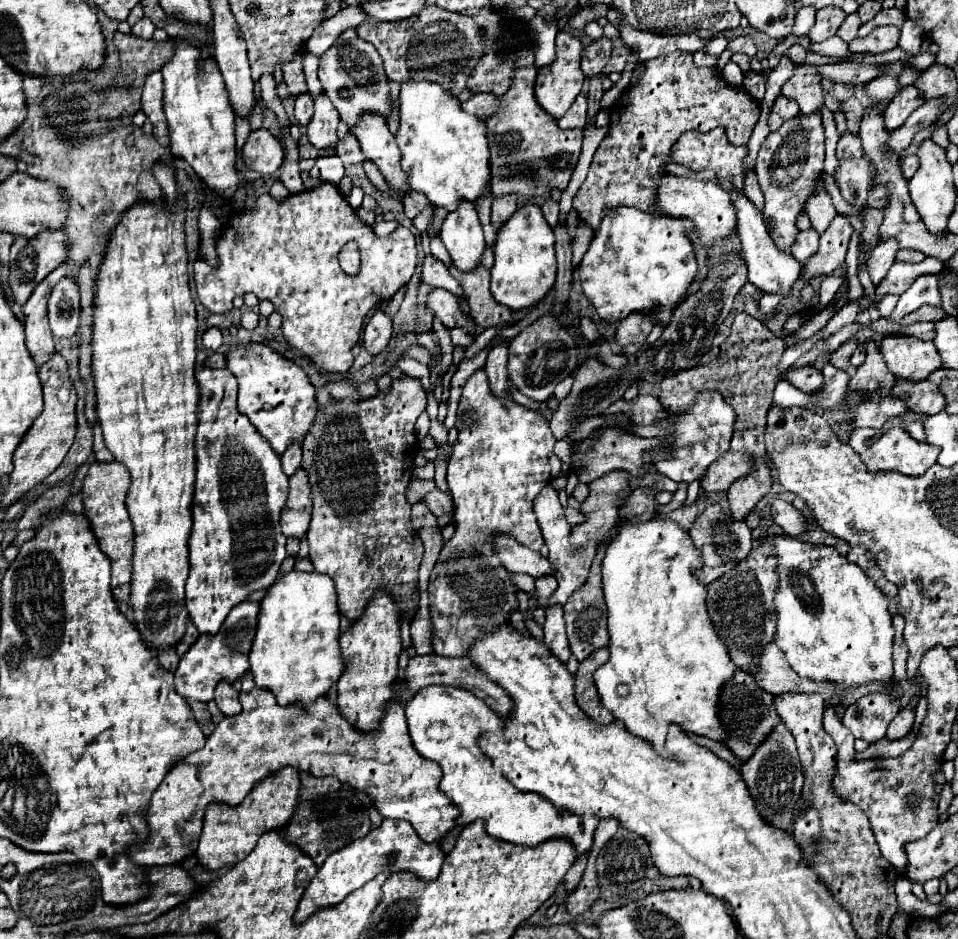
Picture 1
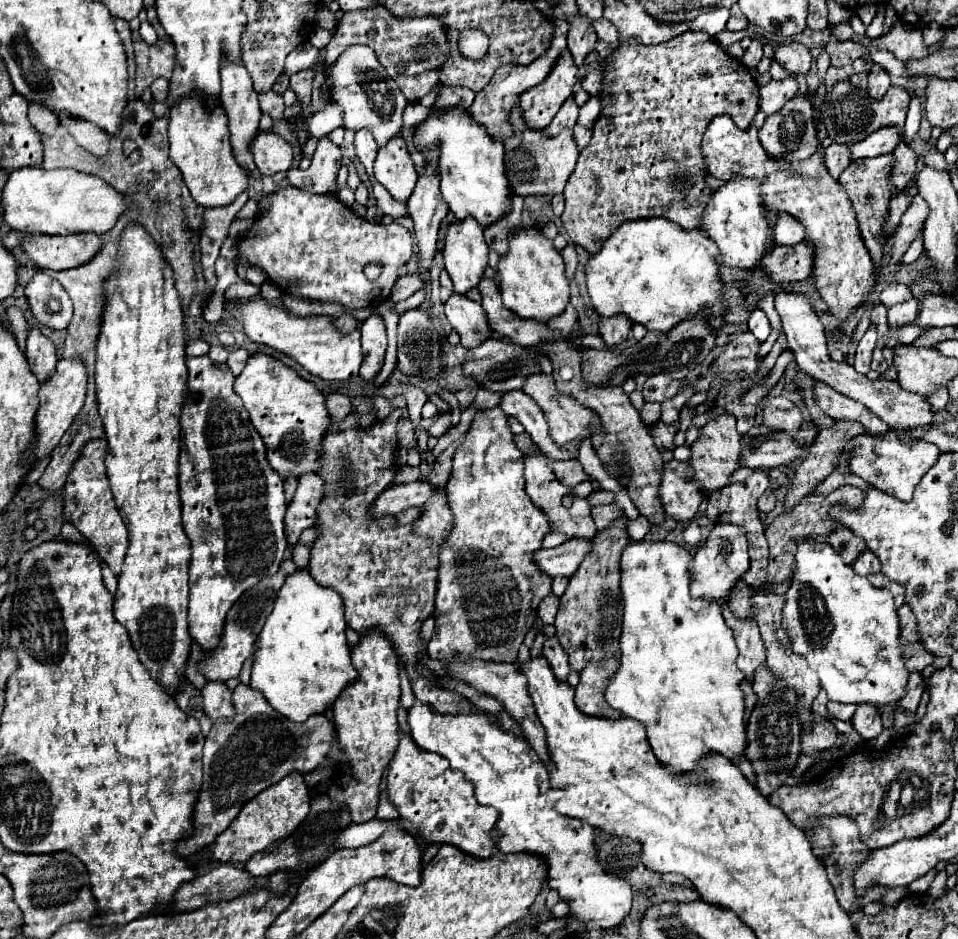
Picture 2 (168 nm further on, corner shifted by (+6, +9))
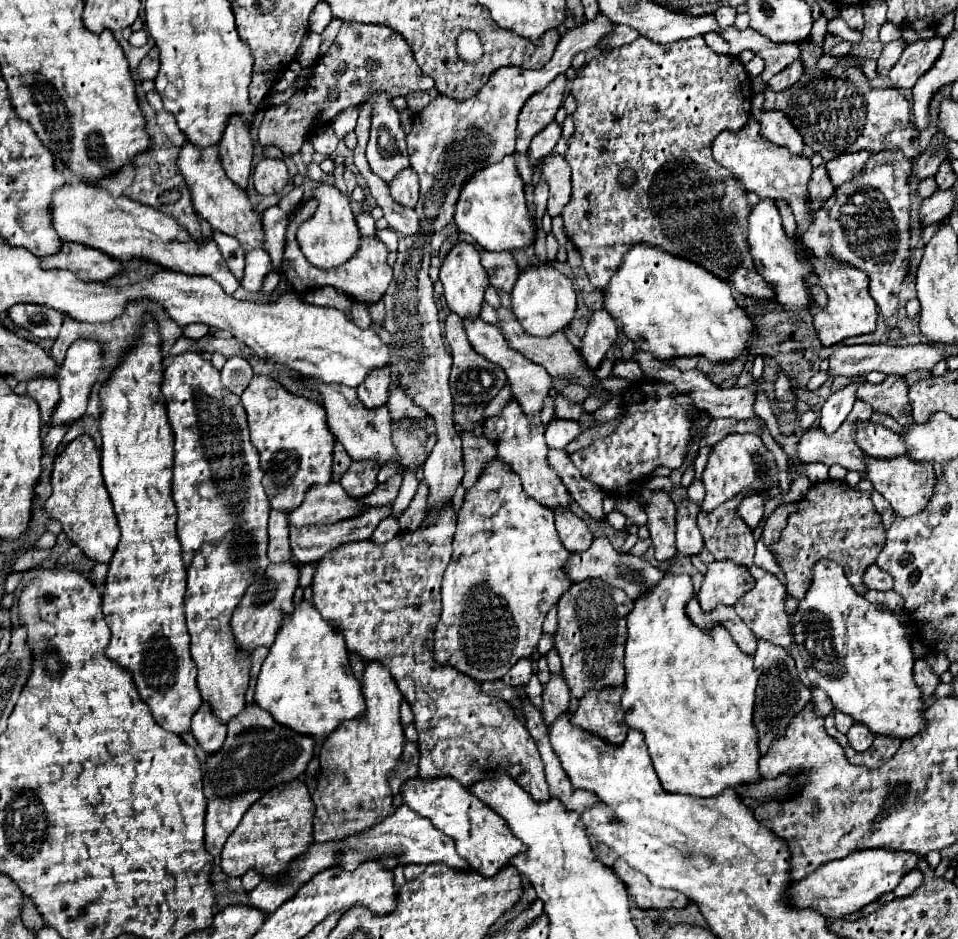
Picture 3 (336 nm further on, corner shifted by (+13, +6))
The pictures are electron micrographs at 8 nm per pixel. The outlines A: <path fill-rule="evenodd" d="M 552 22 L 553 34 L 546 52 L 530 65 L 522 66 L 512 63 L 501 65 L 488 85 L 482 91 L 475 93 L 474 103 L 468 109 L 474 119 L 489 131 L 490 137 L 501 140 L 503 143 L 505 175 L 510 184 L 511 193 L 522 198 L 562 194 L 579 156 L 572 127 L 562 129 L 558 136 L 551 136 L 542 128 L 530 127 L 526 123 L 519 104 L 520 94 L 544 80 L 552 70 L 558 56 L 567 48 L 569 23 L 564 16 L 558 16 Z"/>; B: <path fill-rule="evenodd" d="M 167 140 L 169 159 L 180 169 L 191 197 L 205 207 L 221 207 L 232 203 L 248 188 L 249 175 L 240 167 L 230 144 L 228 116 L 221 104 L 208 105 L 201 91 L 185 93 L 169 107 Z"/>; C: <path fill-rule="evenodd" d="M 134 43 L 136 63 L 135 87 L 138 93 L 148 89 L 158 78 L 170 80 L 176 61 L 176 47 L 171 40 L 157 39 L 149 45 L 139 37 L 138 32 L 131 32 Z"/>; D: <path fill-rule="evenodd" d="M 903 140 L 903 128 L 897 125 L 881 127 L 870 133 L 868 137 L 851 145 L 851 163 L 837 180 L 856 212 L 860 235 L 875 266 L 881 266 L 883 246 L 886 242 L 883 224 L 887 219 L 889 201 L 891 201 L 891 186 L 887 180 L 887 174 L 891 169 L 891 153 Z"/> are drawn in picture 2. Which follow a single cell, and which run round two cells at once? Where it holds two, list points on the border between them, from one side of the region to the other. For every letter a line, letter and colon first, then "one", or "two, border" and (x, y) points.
A: two, border (518, 102), (512, 106), (508, 115), (510, 133), (501, 140)
B: one
C: one
D: two, border (890, 154), (870, 157), (851, 160)

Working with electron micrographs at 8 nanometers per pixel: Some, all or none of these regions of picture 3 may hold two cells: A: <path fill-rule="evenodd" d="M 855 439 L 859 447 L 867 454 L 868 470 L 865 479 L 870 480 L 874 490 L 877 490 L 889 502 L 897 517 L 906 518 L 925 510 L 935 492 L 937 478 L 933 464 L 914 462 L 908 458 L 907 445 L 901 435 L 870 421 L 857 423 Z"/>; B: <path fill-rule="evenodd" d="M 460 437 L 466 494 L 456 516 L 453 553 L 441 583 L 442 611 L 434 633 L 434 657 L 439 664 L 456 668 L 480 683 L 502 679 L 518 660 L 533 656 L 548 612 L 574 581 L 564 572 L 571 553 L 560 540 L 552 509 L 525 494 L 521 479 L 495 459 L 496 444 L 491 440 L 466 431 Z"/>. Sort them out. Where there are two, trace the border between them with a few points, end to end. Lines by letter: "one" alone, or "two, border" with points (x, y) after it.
A: two, border (907, 455), (889, 459), (867, 457)
B: two, border (494, 459), (485, 465), (476, 482), (466, 490)

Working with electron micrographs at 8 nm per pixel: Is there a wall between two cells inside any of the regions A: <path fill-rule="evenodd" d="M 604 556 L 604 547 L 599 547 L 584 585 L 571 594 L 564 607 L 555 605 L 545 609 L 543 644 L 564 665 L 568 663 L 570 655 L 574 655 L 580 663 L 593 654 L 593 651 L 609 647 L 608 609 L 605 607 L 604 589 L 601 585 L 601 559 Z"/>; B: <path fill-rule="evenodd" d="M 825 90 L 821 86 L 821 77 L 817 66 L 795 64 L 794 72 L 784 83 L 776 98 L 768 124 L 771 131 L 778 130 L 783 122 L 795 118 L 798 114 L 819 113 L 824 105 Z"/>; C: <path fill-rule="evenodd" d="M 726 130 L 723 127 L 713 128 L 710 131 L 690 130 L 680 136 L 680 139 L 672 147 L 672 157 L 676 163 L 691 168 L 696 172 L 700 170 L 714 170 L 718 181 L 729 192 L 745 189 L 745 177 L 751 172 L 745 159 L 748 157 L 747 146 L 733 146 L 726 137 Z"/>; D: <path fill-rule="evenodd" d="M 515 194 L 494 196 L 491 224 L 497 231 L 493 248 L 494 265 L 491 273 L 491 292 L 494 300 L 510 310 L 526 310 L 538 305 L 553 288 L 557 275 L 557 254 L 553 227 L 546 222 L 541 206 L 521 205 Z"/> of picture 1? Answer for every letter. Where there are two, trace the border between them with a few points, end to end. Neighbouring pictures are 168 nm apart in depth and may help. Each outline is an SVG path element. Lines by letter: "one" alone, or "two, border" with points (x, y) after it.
A: two, border (563, 607), (562, 617), (571, 654)
B: two, border (780, 93), (792, 99), (800, 113)
C: one
D: two, border (520, 204), (509, 218), (498, 231)

